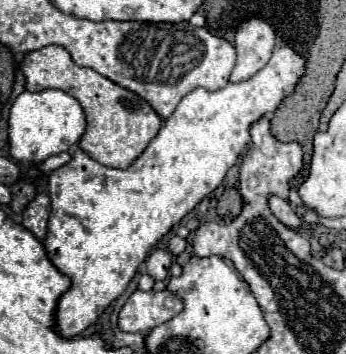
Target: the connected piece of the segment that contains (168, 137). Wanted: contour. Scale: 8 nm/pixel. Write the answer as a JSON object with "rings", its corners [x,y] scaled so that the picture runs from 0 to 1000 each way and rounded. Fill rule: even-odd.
{"rings":[[[809,119],[792,136],[780,175],[728,220],[682,237],[659,232],[647,249],[618,260],[566,249],[538,266],[503,322],[474,339],[462,373],[434,395],[422,424],[364,480],[312,475],[225,418],[197,463],[145,492],[139,554],[150,565],[150,593],[127,701],[150,746],[208,791],[208,808],[173,842],[162,881],[162,927],[179,949],[214,955],[237,944],[364,819],[439,695],[584,559],[642,520],[653,486],[688,458],[699,424],[723,401],[723,356],[757,328],[786,322],[815,282],[850,260],[861,226],[879,215],[879,198],[884,169],[832,119]]]}

